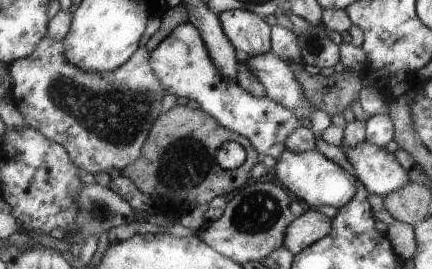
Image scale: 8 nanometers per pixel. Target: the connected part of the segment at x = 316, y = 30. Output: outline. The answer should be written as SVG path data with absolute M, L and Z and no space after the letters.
M315 25L298 35L303 66L314 65L320 70L332 68L341 62L341 48L324 31L324 26Z

